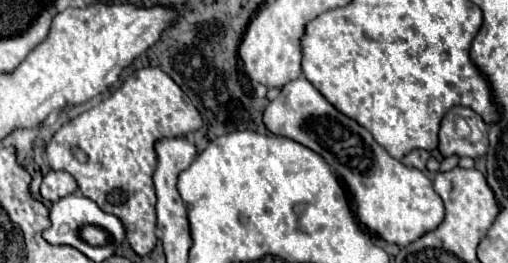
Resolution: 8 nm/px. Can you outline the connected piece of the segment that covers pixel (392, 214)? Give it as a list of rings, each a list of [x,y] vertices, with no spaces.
[[[305,79],[289,81],[279,97],[265,109],[263,121],[275,135],[293,139],[319,153],[355,195],[357,219],[381,239],[393,245],[409,245],[443,221],[443,199],[433,191],[431,181],[417,169],[407,169],[393,159],[357,121],[339,113]]]

